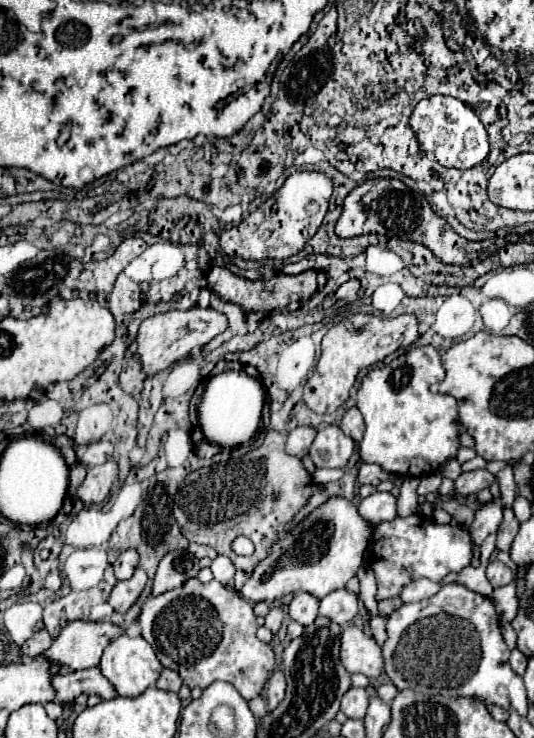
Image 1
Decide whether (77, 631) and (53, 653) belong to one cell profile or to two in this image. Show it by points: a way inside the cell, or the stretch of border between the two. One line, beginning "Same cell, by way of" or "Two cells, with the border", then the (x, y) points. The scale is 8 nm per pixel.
Same cell, by way of (65, 640)

